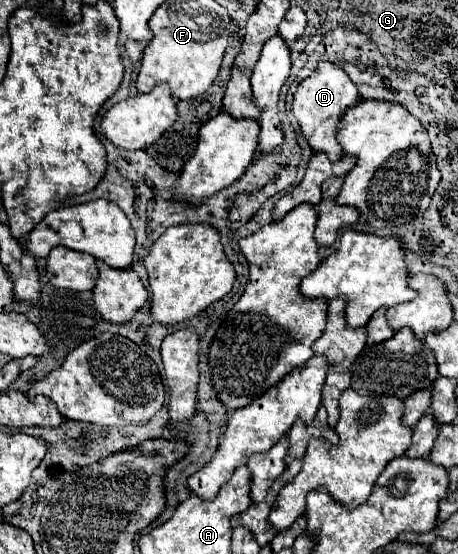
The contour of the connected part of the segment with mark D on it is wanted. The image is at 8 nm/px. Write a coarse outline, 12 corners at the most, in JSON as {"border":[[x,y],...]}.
{"border":[[320,63],[294,93],[306,141],[330,161],[344,153],[336,119],[358,87],[334,63]]}

